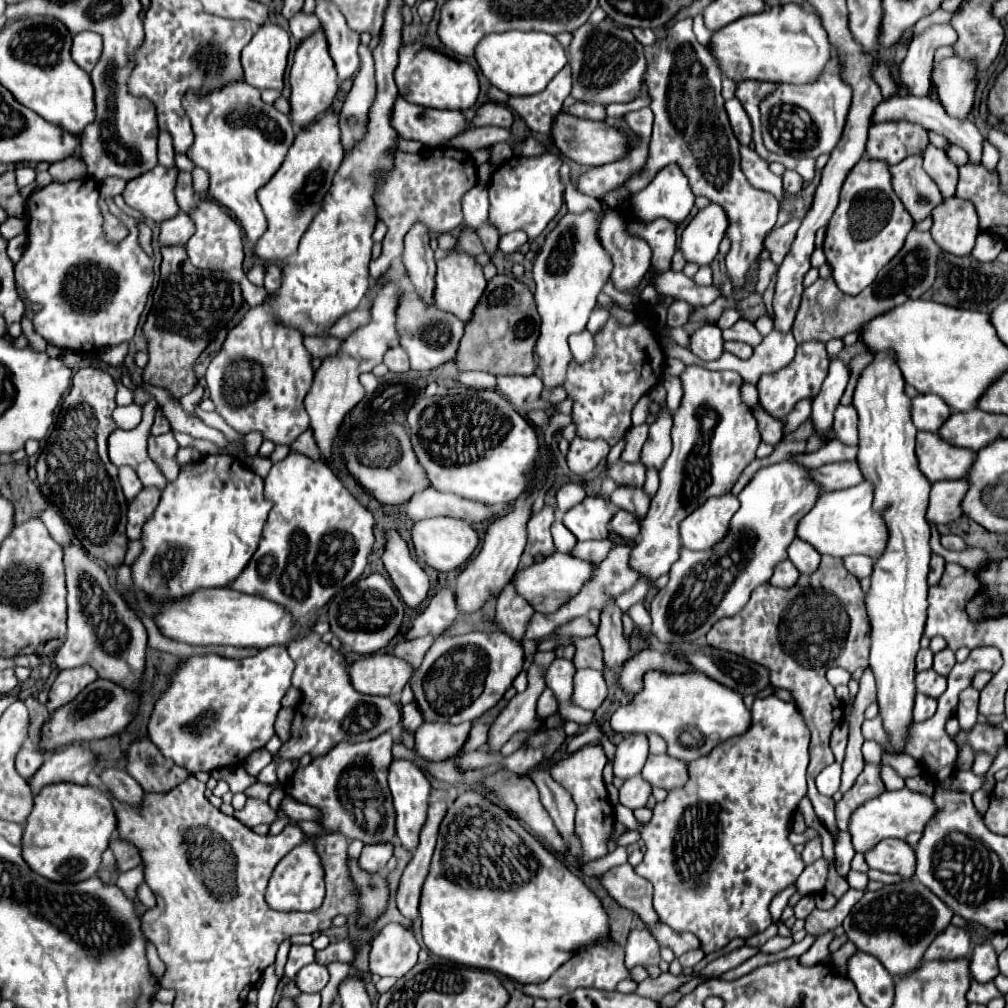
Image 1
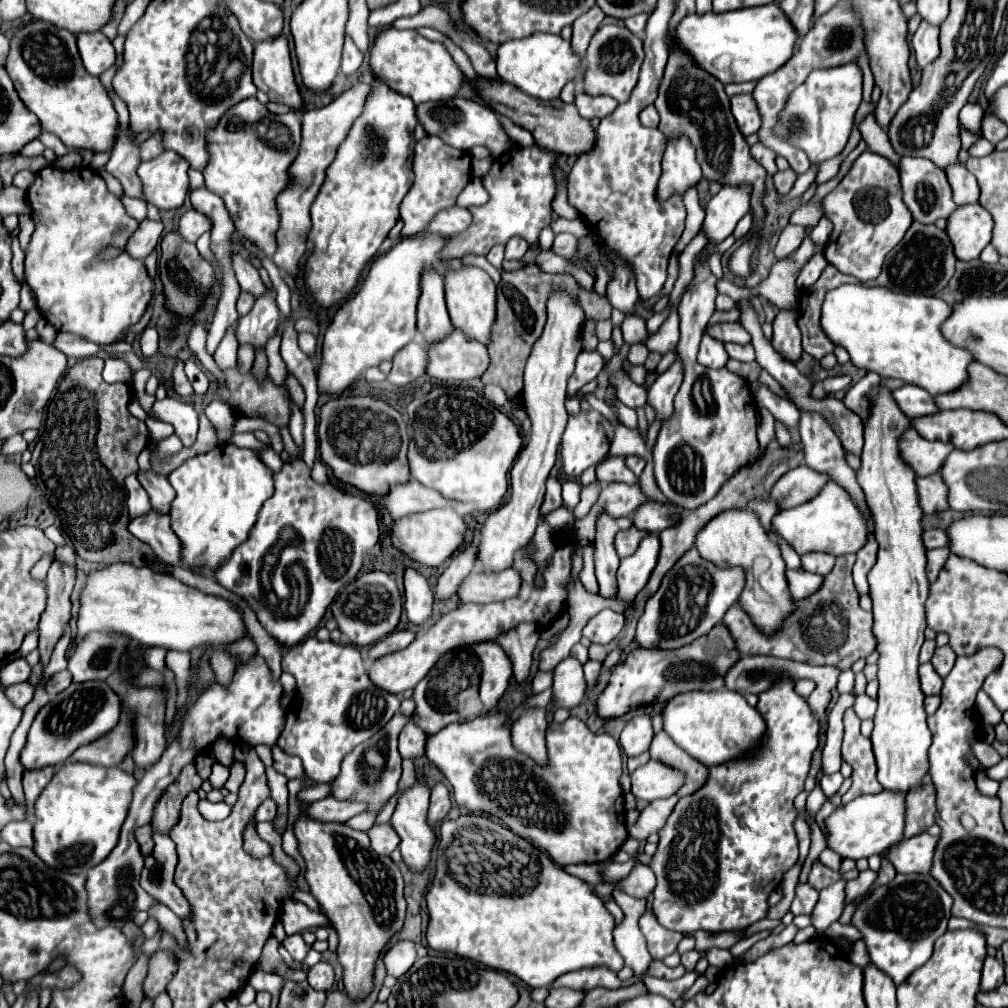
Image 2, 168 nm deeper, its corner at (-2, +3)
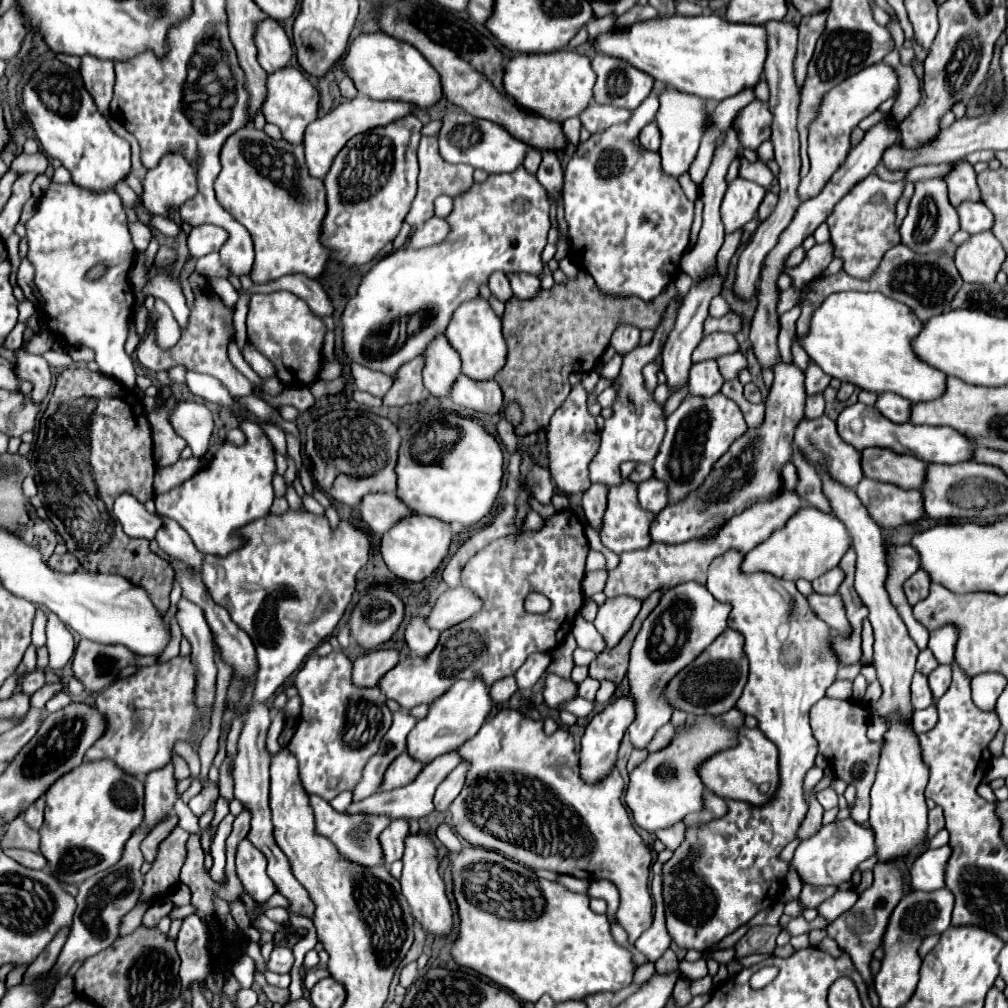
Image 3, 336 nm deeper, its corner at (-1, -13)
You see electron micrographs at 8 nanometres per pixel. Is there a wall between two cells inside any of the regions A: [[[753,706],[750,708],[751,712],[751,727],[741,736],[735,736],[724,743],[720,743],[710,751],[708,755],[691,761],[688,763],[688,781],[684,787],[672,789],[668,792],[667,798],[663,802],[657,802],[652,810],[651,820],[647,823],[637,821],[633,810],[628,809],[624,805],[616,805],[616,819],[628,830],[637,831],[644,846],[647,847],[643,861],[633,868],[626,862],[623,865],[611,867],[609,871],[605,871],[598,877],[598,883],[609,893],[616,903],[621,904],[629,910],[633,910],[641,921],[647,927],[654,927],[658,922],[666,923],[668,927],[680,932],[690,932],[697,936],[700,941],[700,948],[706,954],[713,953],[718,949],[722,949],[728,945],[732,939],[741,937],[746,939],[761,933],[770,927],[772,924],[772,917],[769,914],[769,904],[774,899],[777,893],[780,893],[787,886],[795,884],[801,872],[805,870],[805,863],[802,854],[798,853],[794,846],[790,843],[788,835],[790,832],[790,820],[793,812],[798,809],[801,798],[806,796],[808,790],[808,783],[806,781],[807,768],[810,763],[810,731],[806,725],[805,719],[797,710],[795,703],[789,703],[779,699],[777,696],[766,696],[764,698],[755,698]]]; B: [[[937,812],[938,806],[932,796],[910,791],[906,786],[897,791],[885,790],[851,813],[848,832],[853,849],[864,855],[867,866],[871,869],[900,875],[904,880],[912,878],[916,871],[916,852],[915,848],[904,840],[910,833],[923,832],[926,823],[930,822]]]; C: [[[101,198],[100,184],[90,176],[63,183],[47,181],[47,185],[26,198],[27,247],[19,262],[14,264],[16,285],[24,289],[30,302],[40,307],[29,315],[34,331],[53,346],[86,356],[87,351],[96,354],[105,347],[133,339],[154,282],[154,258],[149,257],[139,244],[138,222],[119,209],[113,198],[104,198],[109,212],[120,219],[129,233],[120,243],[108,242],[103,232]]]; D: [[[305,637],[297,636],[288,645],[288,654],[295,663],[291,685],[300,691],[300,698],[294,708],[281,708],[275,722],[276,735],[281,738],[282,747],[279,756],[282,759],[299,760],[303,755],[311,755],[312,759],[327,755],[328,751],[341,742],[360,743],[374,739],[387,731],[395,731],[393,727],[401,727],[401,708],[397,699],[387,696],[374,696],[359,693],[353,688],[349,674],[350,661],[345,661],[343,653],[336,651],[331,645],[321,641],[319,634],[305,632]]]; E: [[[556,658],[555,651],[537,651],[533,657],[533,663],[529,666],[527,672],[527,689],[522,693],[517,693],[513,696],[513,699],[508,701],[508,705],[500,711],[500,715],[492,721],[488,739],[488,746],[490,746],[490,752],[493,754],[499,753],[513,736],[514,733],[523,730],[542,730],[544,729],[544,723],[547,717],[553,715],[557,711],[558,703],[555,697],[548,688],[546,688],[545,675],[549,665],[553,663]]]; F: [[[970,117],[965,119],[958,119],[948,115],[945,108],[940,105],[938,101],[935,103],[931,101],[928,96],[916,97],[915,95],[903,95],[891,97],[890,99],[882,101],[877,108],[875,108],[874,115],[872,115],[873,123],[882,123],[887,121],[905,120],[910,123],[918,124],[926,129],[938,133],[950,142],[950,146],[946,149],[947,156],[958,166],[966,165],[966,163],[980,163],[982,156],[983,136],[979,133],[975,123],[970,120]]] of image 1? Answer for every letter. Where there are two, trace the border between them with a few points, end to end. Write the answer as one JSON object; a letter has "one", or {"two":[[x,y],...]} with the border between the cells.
{"A":{"two":[[634,868],[633,870],[645,878],[653,888],[651,903],[659,921]]},"B":{"two":[[903,840],[894,837],[883,838],[865,855]]},"C":"one","D":{"two":[[294,708],[289,736],[282,742]]},"E":{"two":[[545,687],[536,700],[535,706],[535,714],[542,722]]},"F":{"two":[[950,144],[959,146],[967,154],[969,161]]}}

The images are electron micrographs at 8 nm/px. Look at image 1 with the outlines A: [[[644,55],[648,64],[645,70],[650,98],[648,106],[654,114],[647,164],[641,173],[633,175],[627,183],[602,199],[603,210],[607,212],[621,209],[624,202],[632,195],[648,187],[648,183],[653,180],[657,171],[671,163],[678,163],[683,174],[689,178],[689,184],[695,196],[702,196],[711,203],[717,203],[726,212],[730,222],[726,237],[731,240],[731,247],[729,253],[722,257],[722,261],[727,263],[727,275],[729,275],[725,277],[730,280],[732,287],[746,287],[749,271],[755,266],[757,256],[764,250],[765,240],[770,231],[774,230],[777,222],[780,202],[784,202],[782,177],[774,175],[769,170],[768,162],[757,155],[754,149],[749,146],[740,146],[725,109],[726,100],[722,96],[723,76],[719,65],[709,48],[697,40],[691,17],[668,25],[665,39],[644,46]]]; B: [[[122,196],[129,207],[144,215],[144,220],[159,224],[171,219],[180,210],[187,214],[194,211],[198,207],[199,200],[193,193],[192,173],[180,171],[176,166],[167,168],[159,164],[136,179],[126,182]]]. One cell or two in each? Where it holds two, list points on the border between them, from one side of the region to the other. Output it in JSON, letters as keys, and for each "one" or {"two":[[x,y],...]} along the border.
{"A":{"two":[[740,146],[739,164],[746,178],[757,188],[766,190],[780,201]]},"B":{"two":[[180,171],[177,174],[175,186],[175,199],[180,209]]}}

